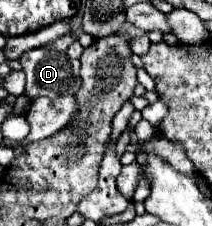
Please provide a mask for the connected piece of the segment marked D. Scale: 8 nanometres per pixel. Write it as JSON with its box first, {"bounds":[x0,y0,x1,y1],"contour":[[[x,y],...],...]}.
{"bounds":[20,49,80,97],"contour":[[[32,49],[20,57],[22,71],[26,73],[26,97],[60,97],[62,93],[78,93],[80,61],[64,53],[48,53],[46,49]]]}

